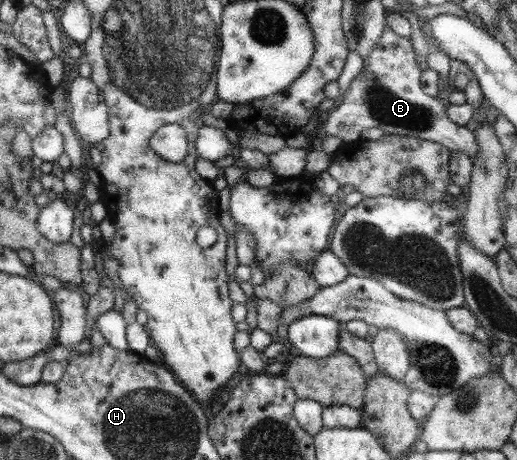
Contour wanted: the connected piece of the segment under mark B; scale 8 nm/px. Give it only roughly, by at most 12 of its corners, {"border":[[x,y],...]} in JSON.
{"border":[[385,26],[320,134],[364,129],[477,157],[476,134],[420,91],[406,38]]}

